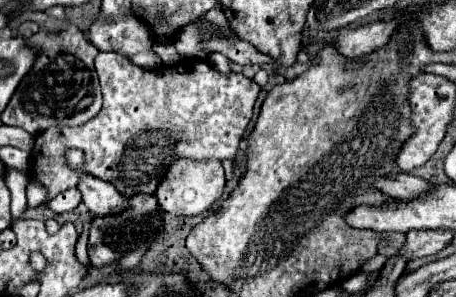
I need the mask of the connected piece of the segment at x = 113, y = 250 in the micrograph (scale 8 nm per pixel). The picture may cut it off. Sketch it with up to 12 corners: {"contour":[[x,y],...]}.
{"contour":[[130,197],[120,215],[90,225],[92,265],[116,263],[148,235],[160,235],[158,201]]}

